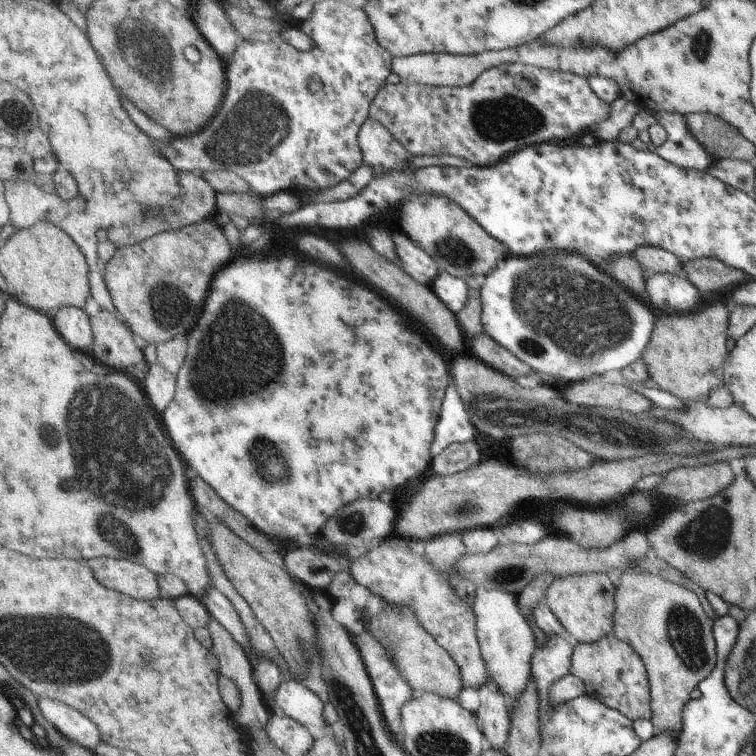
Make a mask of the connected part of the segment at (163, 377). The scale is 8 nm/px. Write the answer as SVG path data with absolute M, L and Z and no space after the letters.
M160 363L153 364L148 372L148 378L142 385L154 408L158 412L166 412L172 402L176 400L176 388L178 388L178 374L168 370L165 366Z

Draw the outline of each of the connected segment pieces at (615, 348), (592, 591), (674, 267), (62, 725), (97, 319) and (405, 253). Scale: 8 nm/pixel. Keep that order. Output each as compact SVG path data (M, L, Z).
M550 251L527 257L512 255L502 262L485 276L479 290L483 302L483 332L526 363L540 383L552 386L558 380L560 384L570 384L604 372L620 371L640 359L646 351L655 328L650 306L642 300L638 302L626 288L620 288L612 276L608 282L608 274L590 264L584 256Z
M589 572L556 577L546 589L544 600L561 626L568 630L579 643L596 642L614 632L614 584L606 574Z
M646 245L633 250L633 257L640 263L646 273L682 273L682 260L673 252L654 245Z
M44 698L40 702L44 714L50 718L52 724L56 724L60 730L69 738L92 751L95 751L102 740L102 732L100 728L88 718L84 716L80 710L64 704L64 702L56 702L52 698Z
M101 310L91 321L95 328L95 344L90 354L99 365L125 372L145 361L141 340L124 318Z
M402 230L391 233L401 267L420 284L429 286L438 276L432 257Z

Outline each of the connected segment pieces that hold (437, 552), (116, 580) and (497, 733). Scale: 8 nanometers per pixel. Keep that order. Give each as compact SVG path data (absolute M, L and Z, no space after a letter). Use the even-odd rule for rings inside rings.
M448 533L427 540L425 559L442 574L453 574L455 560L467 550L461 537L461 533Z
M114 557L92 559L90 564L92 568L96 568L99 580L111 589L137 599L153 601L162 598L160 574L155 573L148 565Z
M490 678L483 687L478 689L478 696L480 708L476 716L479 716L480 728L488 742L488 748L505 753L511 728L509 701L503 697Z

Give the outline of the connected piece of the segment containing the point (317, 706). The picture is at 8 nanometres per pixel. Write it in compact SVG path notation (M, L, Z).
M286 678L275 695L275 702L278 711L290 715L302 726L329 727L323 716L325 703L300 681Z

